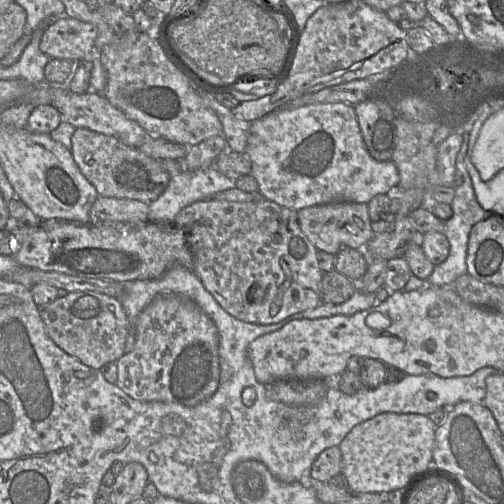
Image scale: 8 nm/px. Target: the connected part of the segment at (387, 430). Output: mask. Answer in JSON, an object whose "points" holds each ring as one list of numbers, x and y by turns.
{"points":[[386,412,354,426,339,444,341,474,357,492,387,494,410,485,420,473,433,470,435,424,428,415]]}

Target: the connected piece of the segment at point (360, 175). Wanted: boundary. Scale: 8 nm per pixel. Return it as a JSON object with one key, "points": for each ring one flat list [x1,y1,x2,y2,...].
{"points":[[342,102,283,107,252,121,244,153,251,162,250,175,257,181,262,198,295,211,331,203,367,205,379,194,392,198,400,179,391,160,377,161,371,157,361,135,354,106]]}

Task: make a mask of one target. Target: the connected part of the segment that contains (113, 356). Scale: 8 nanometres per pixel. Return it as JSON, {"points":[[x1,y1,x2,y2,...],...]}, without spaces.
{"points":[[92,291,69,292,63,298,38,308,48,336,67,354,100,369,125,354,128,319,122,304,114,297]]}

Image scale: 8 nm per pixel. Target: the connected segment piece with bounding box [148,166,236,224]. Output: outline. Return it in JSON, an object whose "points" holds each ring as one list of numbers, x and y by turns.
{"points":[[213,167,179,172,170,177,163,193,148,204,148,220,174,224,177,213,184,207,213,198,217,193,236,187,235,181]]}

